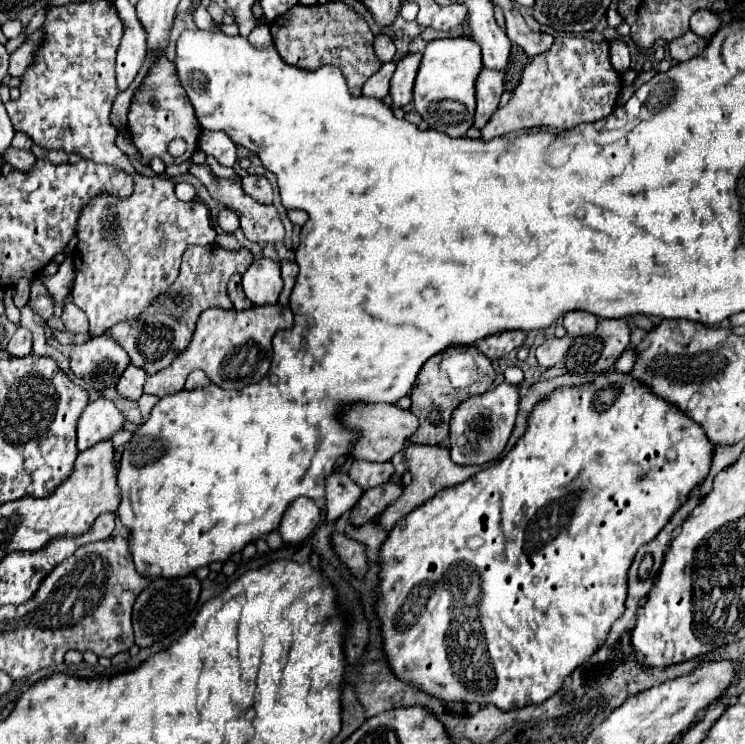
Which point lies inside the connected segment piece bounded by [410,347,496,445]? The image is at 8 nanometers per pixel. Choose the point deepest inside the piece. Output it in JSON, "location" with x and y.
{"location":[446,380]}

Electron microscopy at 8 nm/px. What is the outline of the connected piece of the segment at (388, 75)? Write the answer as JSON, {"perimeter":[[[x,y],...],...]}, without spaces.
{"perimeter":[[[384,63],[380,67],[378,73],[374,73],[366,83],[364,83],[364,89],[362,93],[368,95],[368,97],[376,97],[376,99],[384,99],[390,91],[390,79],[392,79],[392,73],[394,73],[394,67],[396,63]]]}

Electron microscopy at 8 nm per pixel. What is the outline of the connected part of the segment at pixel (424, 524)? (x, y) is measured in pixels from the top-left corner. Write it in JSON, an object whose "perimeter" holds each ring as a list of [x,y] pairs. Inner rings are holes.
{"perimeter":[[[610,371],[588,385],[564,387],[550,393],[534,407],[524,437],[502,461],[476,473],[464,483],[454,485],[452,489],[440,489],[432,501],[426,501],[426,505],[420,505],[420,509],[414,509],[408,513],[408,517],[402,517],[388,533],[388,541],[384,541],[380,549],[380,585],[376,589],[378,603],[374,609],[382,623],[382,649],[392,673],[422,693],[440,699],[444,705],[478,703],[512,711],[526,705],[544,703],[562,687],[564,679],[576,667],[580,667],[596,649],[600,649],[600,645],[604,645],[612,623],[624,613],[628,569],[638,547],[652,541],[676,513],[676,509],[680,509],[688,493],[704,481],[710,469],[712,453],[712,443],[700,425],[688,419],[678,407],[650,393],[648,387],[640,385],[630,375]],[[488,659],[492,661],[496,677],[488,677]]]}

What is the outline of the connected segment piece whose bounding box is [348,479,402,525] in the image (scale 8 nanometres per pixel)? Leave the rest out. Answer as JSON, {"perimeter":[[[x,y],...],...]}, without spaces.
{"perimeter":[[[392,479],[386,485],[364,491],[362,499],[352,509],[348,523],[364,525],[364,521],[374,521],[392,501],[396,501],[396,497],[400,497],[400,493],[402,493],[402,485],[398,479]]]}

